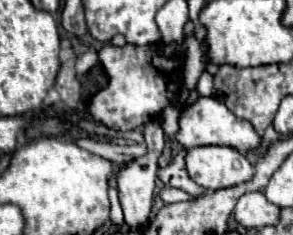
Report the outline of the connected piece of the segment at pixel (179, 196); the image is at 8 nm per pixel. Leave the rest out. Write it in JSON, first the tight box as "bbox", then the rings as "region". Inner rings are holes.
{"bbox":[160,187,196,203],"region":[[[166,187],[166,189],[162,189],[160,197],[162,197],[164,203],[180,203],[180,201],[196,199],[194,195],[188,195],[186,191],[180,191],[180,189],[174,189],[174,187]]]}

